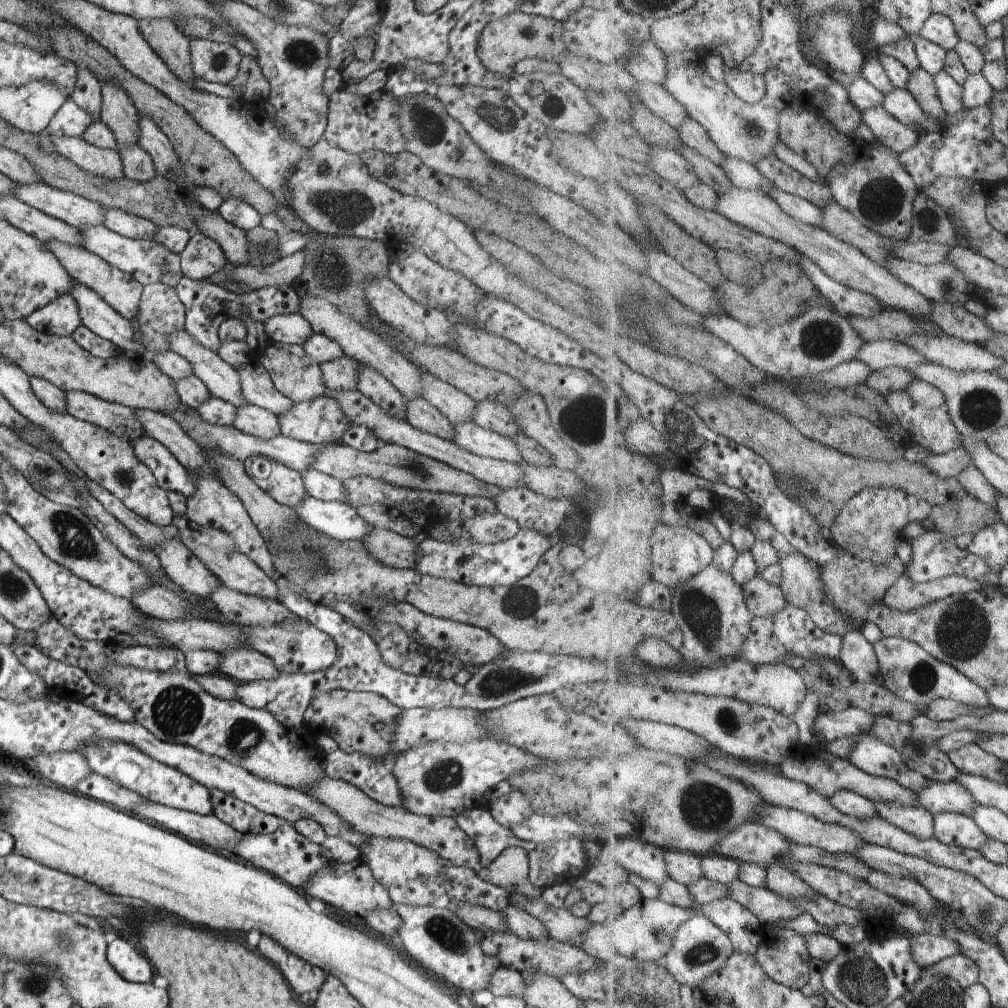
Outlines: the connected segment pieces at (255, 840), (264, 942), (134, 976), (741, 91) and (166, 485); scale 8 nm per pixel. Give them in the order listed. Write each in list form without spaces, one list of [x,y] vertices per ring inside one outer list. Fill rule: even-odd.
[[[284,824],[272,834],[243,834],[243,839],[238,840],[234,846],[229,848],[235,854],[238,854],[242,860],[252,862],[253,866],[265,871],[271,875],[280,877],[286,884],[292,888],[303,892],[306,890],[306,882],[322,868],[326,868],[332,862],[322,852],[322,845],[308,840],[303,834],[300,834],[295,826]]]
[[[262,936],[260,944],[260,954],[266,956],[268,960],[276,962],[276,966],[282,970],[284,978],[292,986],[296,994],[306,994],[306,992],[316,992],[324,984],[327,973],[321,968],[310,966],[308,962],[296,958],[294,954],[286,952],[280,944],[276,944],[272,938]]]
[[[117,938],[107,945],[106,958],[124,980],[150,983],[156,976],[150,961],[146,960],[132,943]]]
[[[730,68],[727,84],[745,101],[760,103],[769,94],[768,77],[753,71],[740,71]]]
[[[144,435],[131,444],[136,457],[155,475],[160,488],[180,492],[186,498],[196,492],[192,474],[160,442]]]

